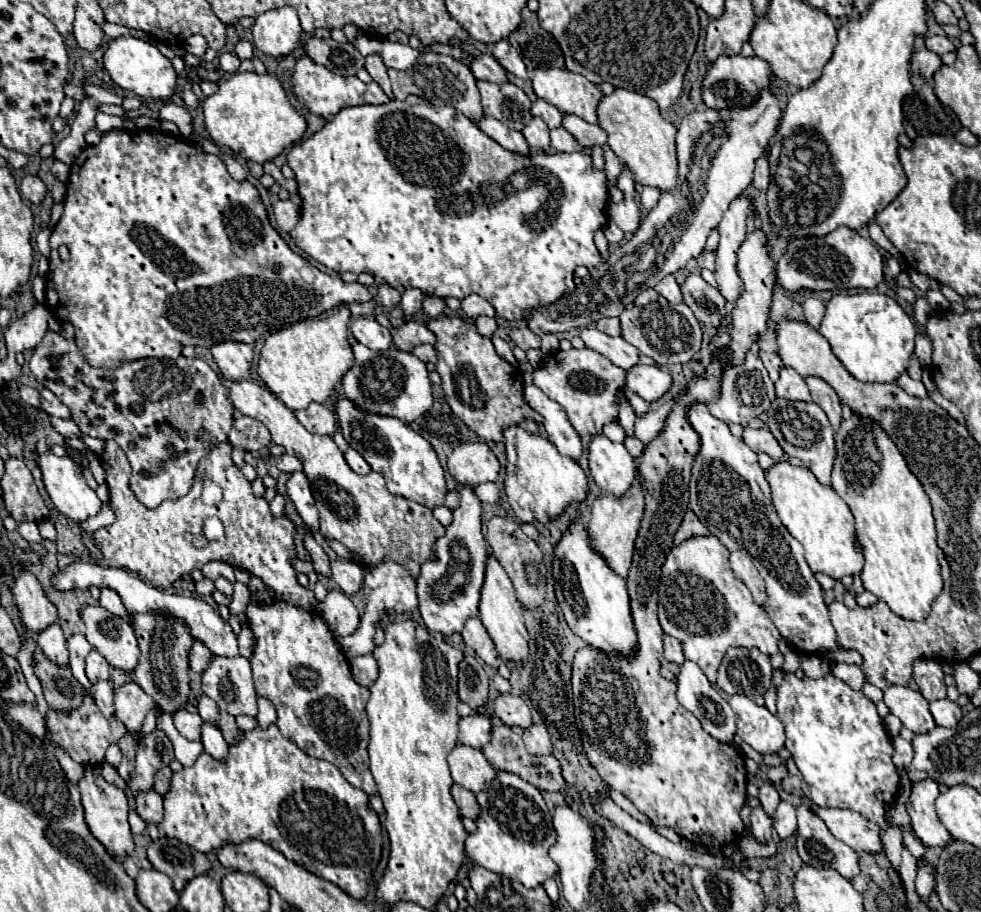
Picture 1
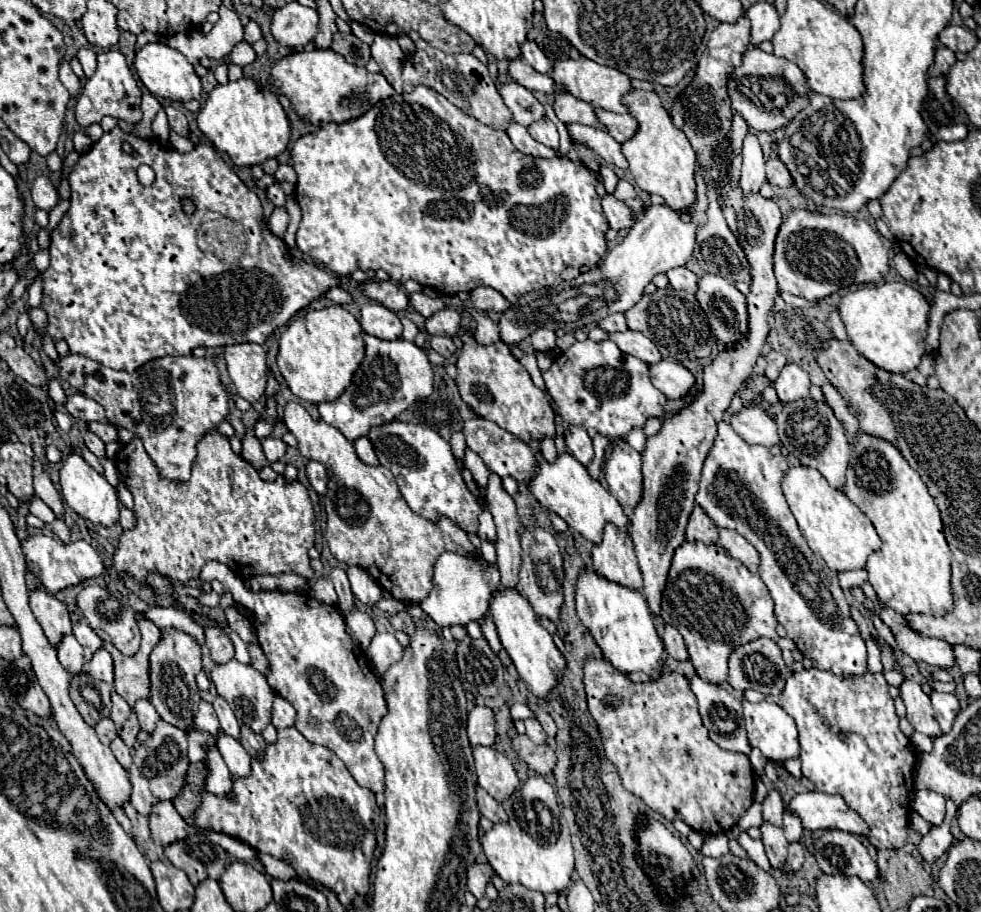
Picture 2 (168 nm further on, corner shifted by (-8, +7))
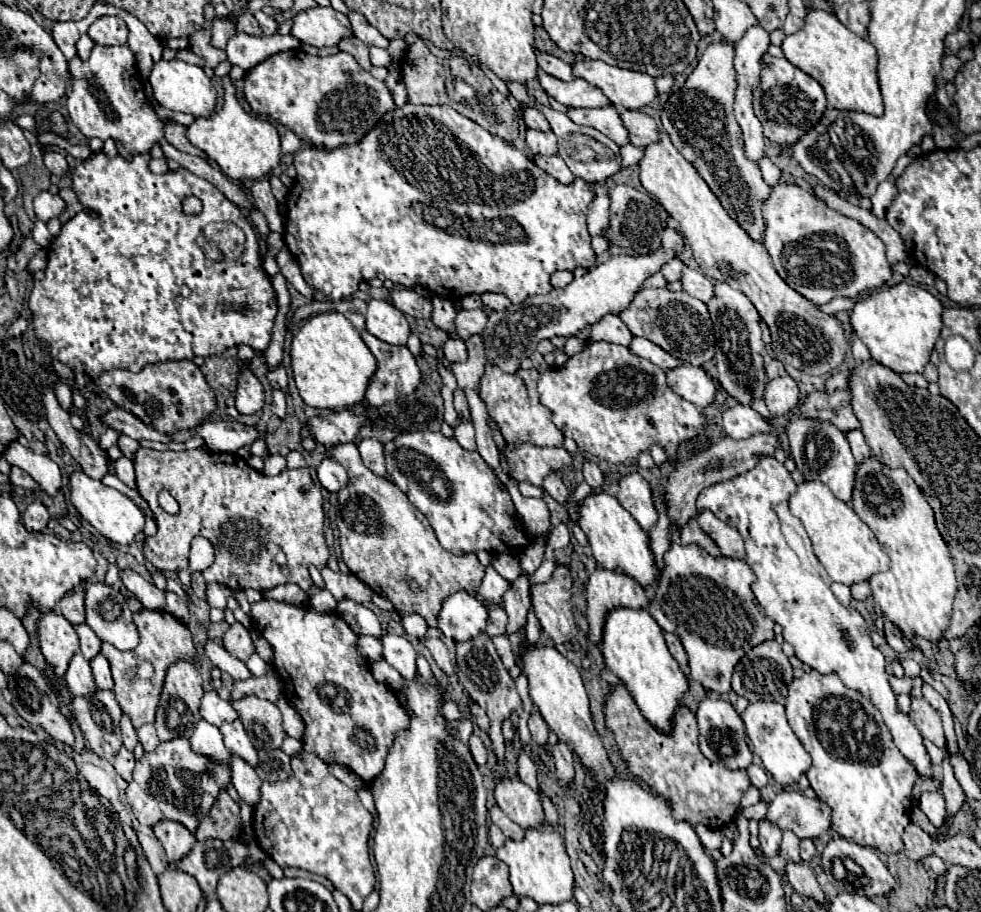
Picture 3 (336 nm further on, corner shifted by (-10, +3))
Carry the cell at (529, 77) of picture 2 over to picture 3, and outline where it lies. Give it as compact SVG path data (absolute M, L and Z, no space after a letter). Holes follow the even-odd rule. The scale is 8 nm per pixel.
M539 71L539 83L547 91L549 97L557 99L559 103L567 107L607 107L611 105L609 99L605 99L603 91L599 87L593 87L591 83L585 83L585 79L575 79L571 83L561 81L557 77L547 75L545 71Z

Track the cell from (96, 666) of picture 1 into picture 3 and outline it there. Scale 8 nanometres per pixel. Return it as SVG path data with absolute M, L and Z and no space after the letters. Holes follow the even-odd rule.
M99 653L91 659L91 669L93 669L93 677L99 689L113 689L113 677L111 677L111 669L109 669L109 661Z

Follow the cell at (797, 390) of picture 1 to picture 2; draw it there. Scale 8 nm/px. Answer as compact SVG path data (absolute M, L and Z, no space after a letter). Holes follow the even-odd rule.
M787 363L787 365L781 369L779 377L775 379L775 391L777 391L781 403L809 397L809 389L811 389L809 373L803 371L803 369L801 369L799 365L795 365L795 363Z

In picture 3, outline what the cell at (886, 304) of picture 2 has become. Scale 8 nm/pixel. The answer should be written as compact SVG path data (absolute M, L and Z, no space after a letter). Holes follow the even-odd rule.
M899 283L861 299L851 311L851 325L869 347L873 361L895 373L923 373L943 327L941 313L943 305L933 293L919 285Z

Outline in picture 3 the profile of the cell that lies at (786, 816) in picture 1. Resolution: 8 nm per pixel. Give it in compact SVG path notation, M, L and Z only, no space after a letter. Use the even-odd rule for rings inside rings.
M785 831L783 833L783 841L781 841L781 849L779 854L772 858L767 858L763 855L760 849L756 849L757 855L771 865L777 873L785 873L785 867L789 863L803 863L799 857L799 837L793 831Z

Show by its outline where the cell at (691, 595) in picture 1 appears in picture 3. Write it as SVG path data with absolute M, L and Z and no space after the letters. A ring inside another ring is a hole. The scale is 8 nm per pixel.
M673 543L663 555L663 561L665 567L659 575L649 613L663 631L675 633L681 639L687 651L691 679L699 681L707 691L725 695L731 691L731 675L743 657L743 645L759 645L775 637L773 621L765 615L751 591L755 575L745 561L711 557L697 545Z

